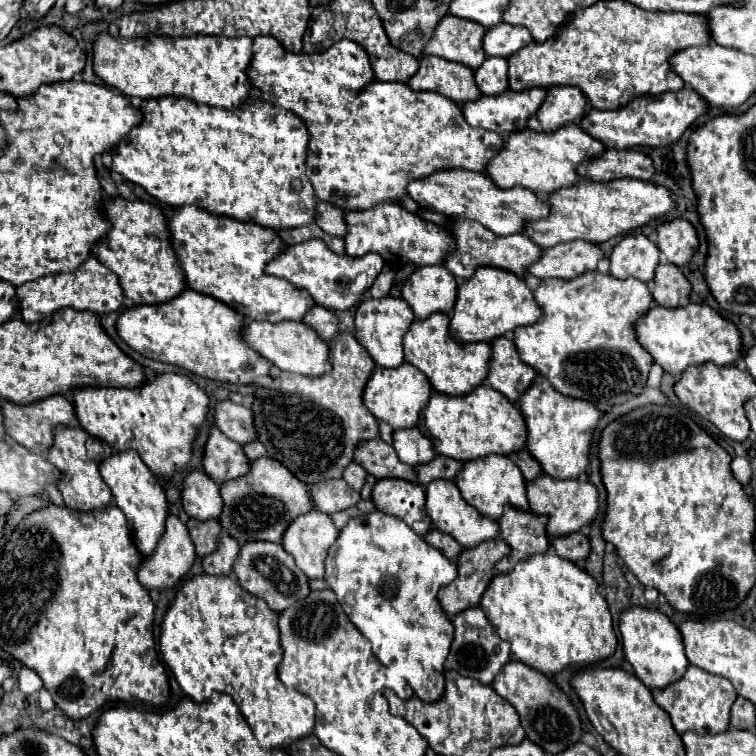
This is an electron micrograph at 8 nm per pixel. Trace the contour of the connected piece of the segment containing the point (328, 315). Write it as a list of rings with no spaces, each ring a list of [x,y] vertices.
[[[314,304],[314,306],[304,314],[302,322],[304,322],[306,326],[310,326],[312,330],[316,330],[316,334],[318,334],[324,342],[330,342],[330,340],[336,336],[336,332],[338,332],[338,328],[336,328],[338,318],[336,318],[330,310],[326,310],[324,306],[318,306],[318,304]]]

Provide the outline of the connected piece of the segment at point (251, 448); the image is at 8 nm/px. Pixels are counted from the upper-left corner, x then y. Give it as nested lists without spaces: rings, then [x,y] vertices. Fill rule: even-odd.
[[[252,440],[252,442],[244,444],[244,452],[246,452],[246,456],[248,456],[250,460],[256,460],[256,458],[260,458],[260,456],[266,456],[266,448],[260,446],[258,440]]]

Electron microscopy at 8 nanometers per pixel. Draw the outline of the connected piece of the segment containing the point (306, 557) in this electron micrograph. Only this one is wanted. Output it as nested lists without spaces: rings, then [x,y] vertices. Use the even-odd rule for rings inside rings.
[[[310,510],[292,520],[292,526],[284,532],[282,548],[292,554],[296,566],[308,578],[324,576],[324,558],[332,542],[336,540],[338,530],[328,514]]]

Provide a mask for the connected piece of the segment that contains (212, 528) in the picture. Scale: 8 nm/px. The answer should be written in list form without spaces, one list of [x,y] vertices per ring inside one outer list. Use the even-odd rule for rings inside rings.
[[[190,518],[186,522],[186,526],[188,526],[190,538],[192,538],[192,544],[194,544],[198,556],[204,556],[204,554],[216,550],[216,536],[222,532],[220,524],[216,524],[216,522],[196,522],[194,518]]]

